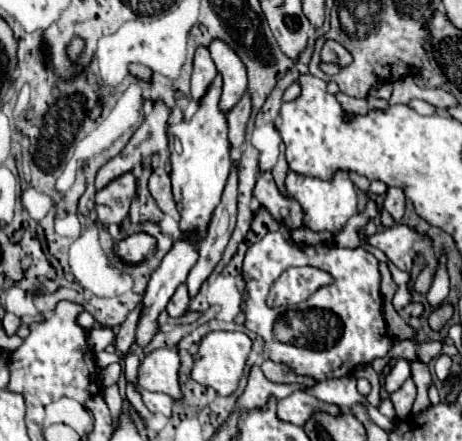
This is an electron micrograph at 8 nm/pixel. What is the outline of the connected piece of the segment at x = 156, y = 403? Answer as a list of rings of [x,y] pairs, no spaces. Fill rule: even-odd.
[[[141,390],[143,402],[151,412],[161,412],[165,416],[171,414],[171,406],[173,406],[173,398],[167,394],[159,394],[159,392],[149,392],[149,390]]]

